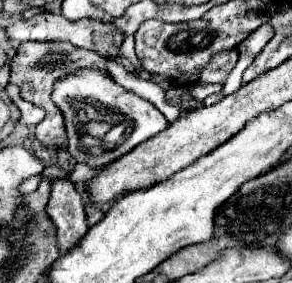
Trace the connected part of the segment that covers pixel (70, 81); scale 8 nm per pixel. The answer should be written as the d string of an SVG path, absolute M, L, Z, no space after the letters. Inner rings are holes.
M78 69L76 73L62 77L54 83L54 91L52 91L52 101L56 103L56 107L62 111L64 115L64 125L66 125L66 135L68 135L68 151L70 155L80 161L90 165L92 169L102 169L104 165L112 163L114 159L126 155L130 149L134 149L138 143L158 135L160 131L164 131L168 127L166 117L146 99L138 97L136 93L124 89L122 85L118 85L108 73L100 73L100 69ZM72 101L86 101L86 103L104 103L108 109L116 111L116 113L124 113L126 121L130 123L130 127L124 131L124 135L110 147L110 143L102 143L96 147L80 147L80 135L76 131L76 111L72 109Z

